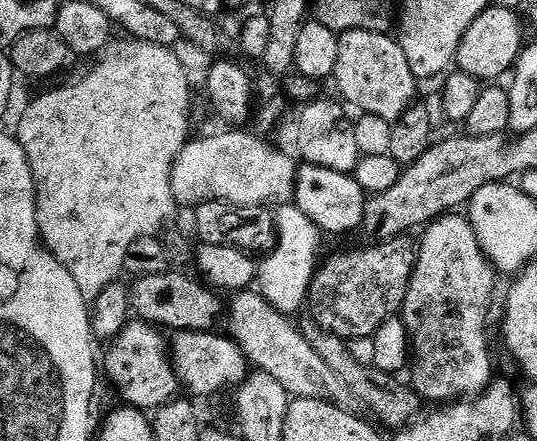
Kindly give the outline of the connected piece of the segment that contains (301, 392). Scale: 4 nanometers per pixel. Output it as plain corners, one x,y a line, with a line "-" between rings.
243,290
233,297
234,300
230,306
228,304
228,314
230,310
230,332
235,344
242,350
242,355
257,371
268,374
276,378
280,386
284,386
287,397
297,398
299,400
327,400
329,402
338,402
343,399
342,384
334,379
332,370
321,361
320,356
316,354
301,333
292,325
285,315
282,315
272,305
260,296
257,291

